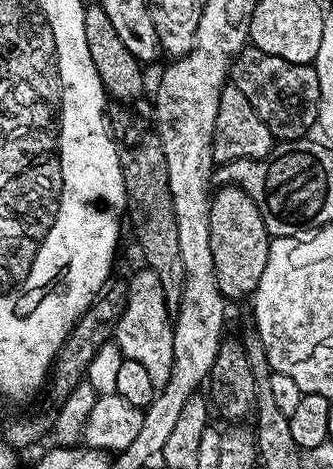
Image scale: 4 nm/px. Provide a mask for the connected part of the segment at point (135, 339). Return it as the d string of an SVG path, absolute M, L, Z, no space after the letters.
M141 269L127 286L126 308L116 322L115 342L124 358L139 361L147 369L154 388L159 389L167 385L173 365L173 319L163 297L163 285L153 271Z

